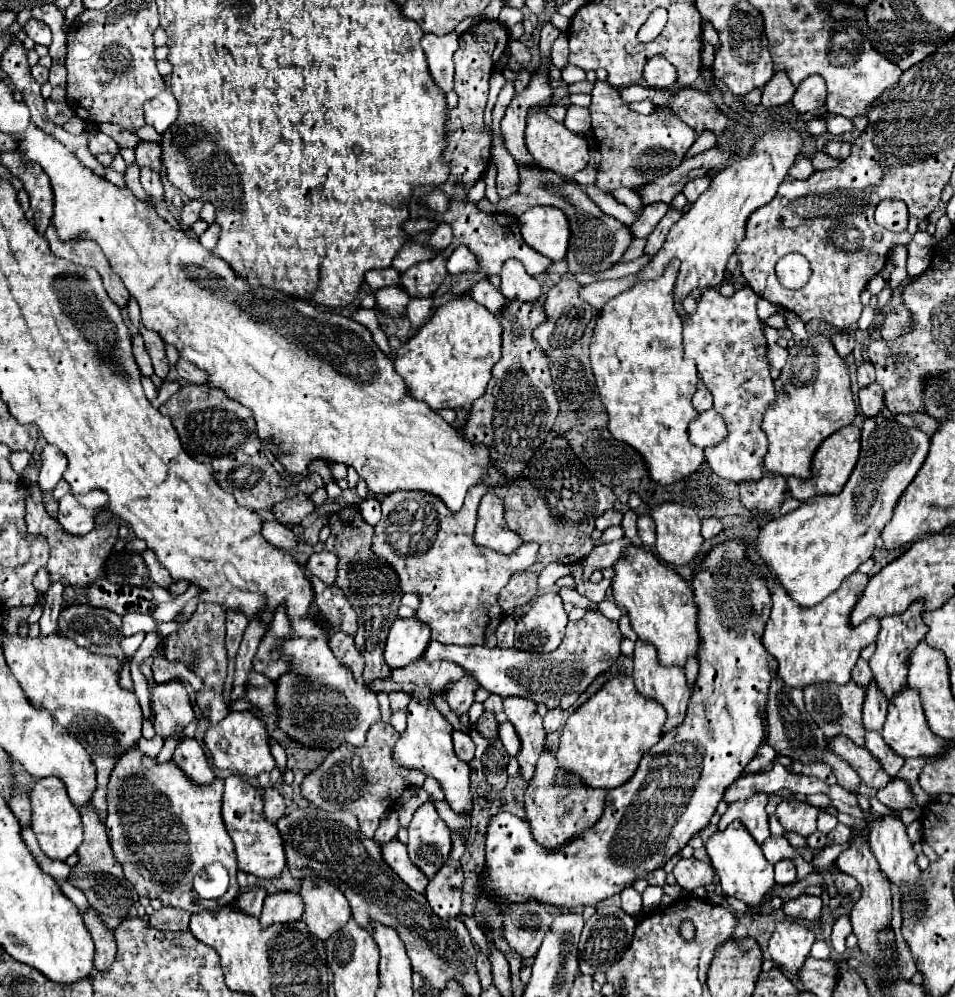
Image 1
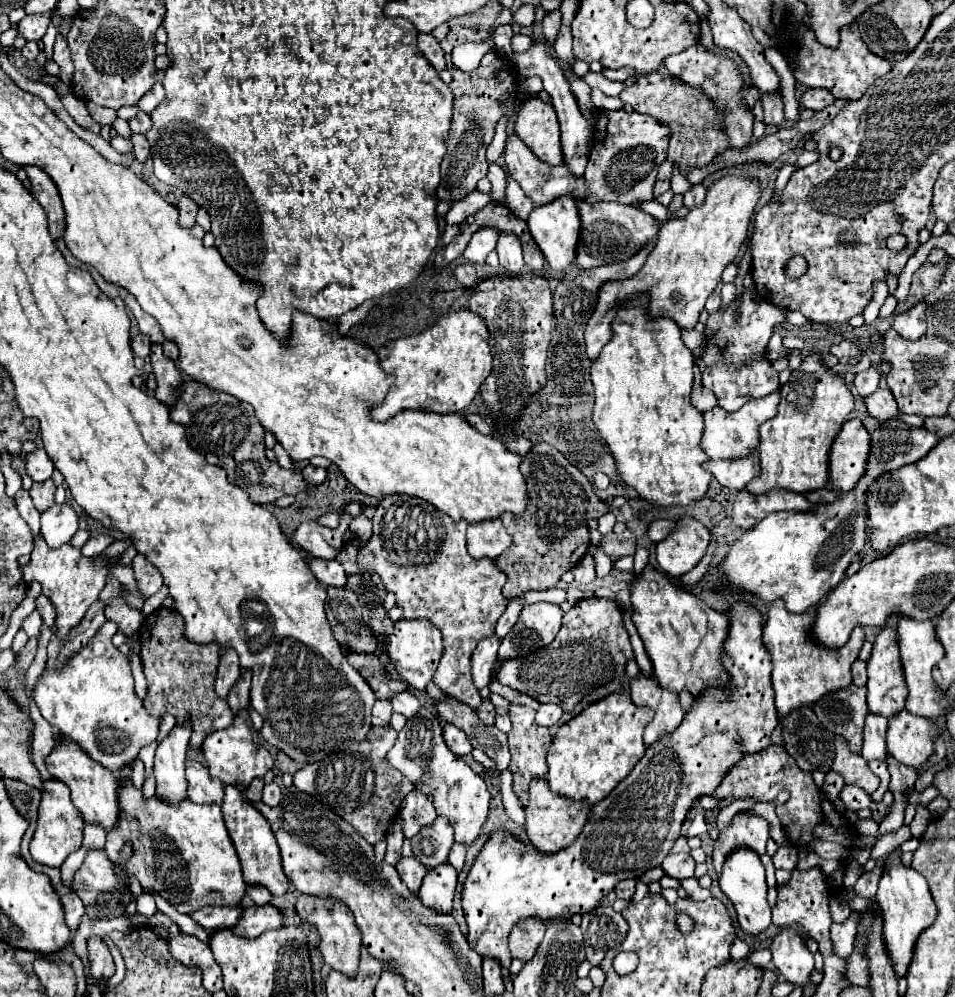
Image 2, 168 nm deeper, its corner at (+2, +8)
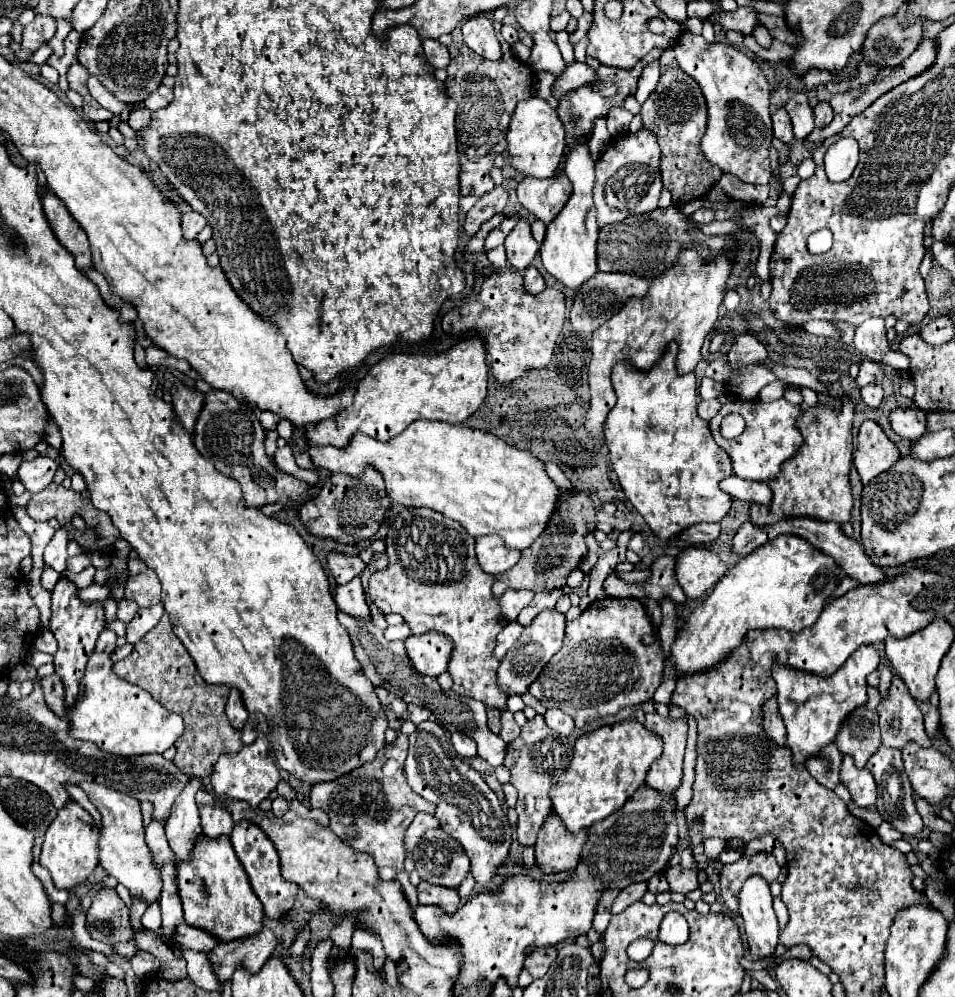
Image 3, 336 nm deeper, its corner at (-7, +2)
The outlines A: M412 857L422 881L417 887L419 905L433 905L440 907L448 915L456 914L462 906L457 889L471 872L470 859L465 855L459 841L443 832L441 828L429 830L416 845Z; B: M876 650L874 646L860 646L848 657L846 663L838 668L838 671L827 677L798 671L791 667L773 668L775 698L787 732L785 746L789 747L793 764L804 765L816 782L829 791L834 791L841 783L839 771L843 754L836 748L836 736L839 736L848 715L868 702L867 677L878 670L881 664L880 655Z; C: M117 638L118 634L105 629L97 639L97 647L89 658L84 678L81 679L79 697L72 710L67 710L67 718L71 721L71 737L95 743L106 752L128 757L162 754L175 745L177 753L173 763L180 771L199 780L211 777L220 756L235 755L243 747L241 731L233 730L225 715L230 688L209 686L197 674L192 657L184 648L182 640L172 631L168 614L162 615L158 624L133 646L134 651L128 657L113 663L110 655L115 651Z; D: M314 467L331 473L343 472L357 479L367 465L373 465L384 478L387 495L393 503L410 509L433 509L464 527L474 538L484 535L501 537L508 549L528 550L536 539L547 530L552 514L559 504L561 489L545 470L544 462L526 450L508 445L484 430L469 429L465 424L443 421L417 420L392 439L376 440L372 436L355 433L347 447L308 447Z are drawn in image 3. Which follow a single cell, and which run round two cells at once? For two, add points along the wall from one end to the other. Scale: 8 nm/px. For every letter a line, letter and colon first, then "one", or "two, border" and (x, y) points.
A: two, border (422, 882), (439, 885), (456, 889)
B: two, border (834, 743), (832, 742), (816, 757), (811, 757), (804, 765)
C: two, border (113, 663), (112, 669), (121, 678), (140, 686), (181, 718), (184, 729), (175, 744)
D: one

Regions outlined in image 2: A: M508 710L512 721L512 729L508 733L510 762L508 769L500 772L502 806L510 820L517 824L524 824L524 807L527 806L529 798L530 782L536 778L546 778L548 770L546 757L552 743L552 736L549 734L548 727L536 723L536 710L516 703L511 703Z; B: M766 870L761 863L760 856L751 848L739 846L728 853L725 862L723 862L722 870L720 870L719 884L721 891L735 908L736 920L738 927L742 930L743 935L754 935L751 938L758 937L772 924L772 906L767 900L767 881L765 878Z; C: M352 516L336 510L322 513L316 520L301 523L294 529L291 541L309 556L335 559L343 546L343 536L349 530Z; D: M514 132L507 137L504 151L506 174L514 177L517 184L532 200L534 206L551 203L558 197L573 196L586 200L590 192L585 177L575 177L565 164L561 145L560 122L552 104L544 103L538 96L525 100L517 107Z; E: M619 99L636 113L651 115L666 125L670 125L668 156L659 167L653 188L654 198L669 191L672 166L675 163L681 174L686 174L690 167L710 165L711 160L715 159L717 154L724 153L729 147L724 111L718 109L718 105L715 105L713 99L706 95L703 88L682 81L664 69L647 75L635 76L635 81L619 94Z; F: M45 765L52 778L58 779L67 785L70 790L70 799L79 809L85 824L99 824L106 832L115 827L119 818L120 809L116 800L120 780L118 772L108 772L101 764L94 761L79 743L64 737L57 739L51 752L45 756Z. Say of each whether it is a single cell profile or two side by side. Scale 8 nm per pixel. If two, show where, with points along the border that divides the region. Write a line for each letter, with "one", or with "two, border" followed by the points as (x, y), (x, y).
A: two, border (508, 769), (512, 773), (512, 791), (523, 807)
B: one
C: two, border (343, 514), (335, 528), (329, 528), (315, 522)
D: two, border (514, 131), (542, 160), (554, 165), (565, 164)
E: one
F: one

